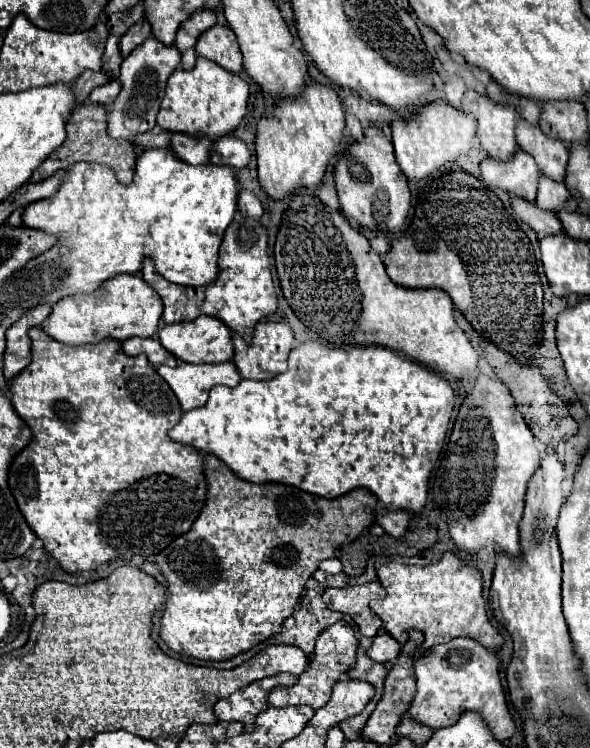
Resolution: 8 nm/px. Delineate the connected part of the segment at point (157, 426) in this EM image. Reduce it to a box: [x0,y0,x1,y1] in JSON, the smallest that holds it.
[8,328,204,572]

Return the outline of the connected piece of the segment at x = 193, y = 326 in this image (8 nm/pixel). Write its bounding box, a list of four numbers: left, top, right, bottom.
[158,316,234,364]

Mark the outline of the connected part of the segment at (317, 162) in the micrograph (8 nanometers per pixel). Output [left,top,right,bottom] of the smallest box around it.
[256,82,346,200]

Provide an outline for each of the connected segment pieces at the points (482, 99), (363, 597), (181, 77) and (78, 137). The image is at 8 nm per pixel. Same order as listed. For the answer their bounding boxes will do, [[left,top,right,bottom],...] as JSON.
[[462,90,518,162],[322,582,386,638],[158,56,248,138],[32,102,140,184]]

